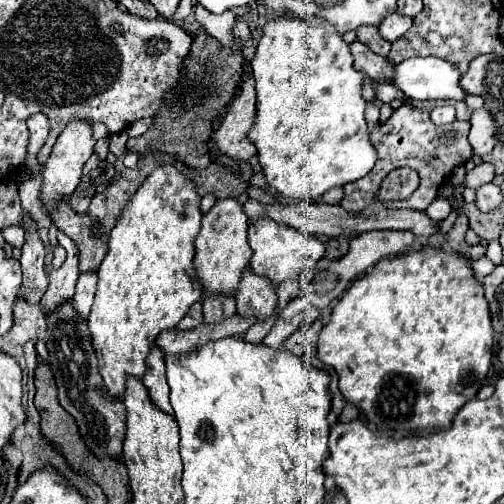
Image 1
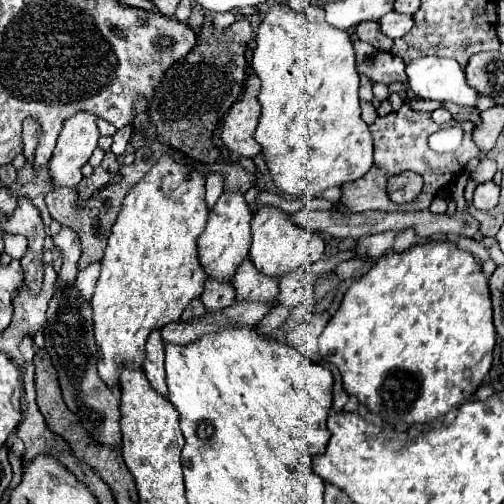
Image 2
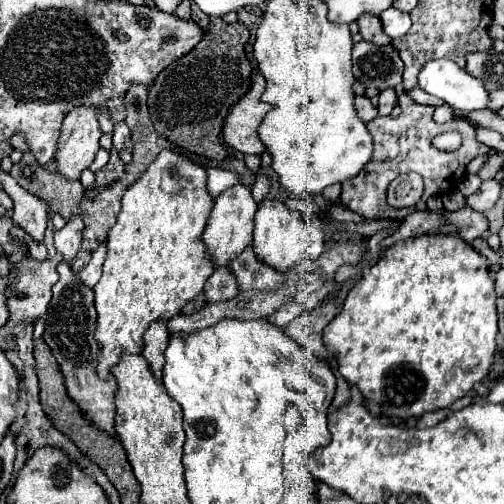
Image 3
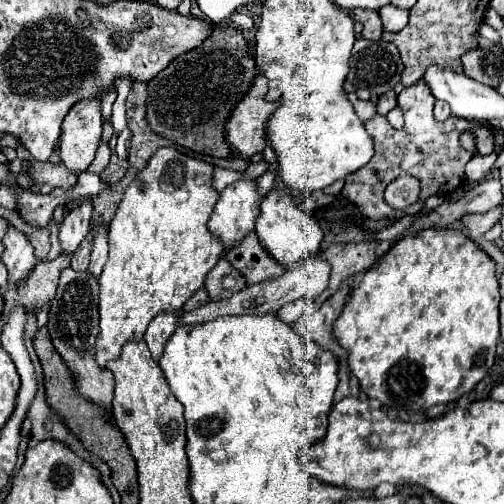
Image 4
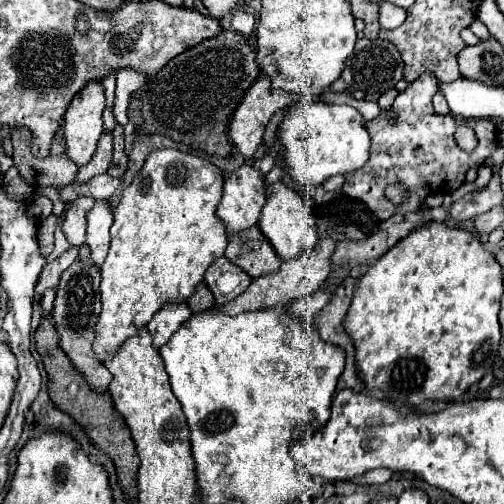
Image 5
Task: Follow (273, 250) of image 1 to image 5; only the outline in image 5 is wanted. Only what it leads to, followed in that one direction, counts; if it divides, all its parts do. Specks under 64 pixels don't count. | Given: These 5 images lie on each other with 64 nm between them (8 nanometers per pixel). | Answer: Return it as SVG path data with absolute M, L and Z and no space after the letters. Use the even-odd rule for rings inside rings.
M282 182L272 184L266 190L266 204L262 206L262 216L258 220L260 232L268 238L272 248L282 260L290 260L296 256L302 256L302 252L312 250L318 244L318 228L316 228L316 218L312 214L310 207L304 204L300 194Z

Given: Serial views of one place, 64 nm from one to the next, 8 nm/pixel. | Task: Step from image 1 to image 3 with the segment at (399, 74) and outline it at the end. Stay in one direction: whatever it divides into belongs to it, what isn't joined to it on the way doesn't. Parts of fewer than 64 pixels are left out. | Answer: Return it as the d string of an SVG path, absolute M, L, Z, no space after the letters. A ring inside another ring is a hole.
M430 60L418 72L418 88L440 98L452 108L470 112L488 104L488 92L480 80L474 80L452 60Z

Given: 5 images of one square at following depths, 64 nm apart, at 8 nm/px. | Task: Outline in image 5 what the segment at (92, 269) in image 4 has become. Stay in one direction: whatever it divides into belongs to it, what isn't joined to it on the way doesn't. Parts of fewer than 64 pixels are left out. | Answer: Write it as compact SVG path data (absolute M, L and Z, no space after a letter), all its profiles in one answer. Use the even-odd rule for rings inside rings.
M98 200L96 206L88 212L88 238L86 242L90 244L90 260L94 266L102 266L108 254L108 244L110 244L110 226L112 226L112 210L106 200Z

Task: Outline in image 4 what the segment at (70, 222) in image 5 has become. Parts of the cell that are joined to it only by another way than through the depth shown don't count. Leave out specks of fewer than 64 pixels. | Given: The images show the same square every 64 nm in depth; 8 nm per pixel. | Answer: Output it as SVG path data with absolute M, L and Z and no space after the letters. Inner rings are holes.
M90 200L82 202L80 206L72 208L66 214L64 222L60 224L60 234L58 234L58 240L60 240L60 246L62 246L64 254L72 254L80 246L82 238L90 230L90 216L92 216Z

